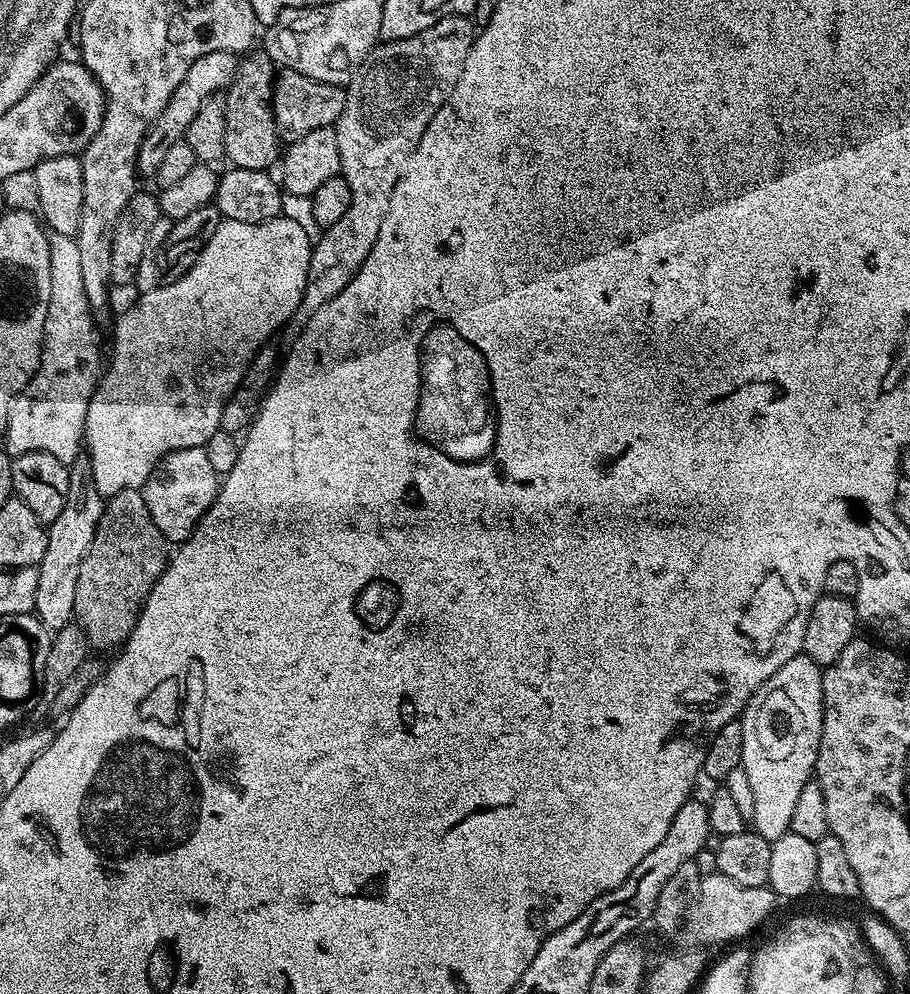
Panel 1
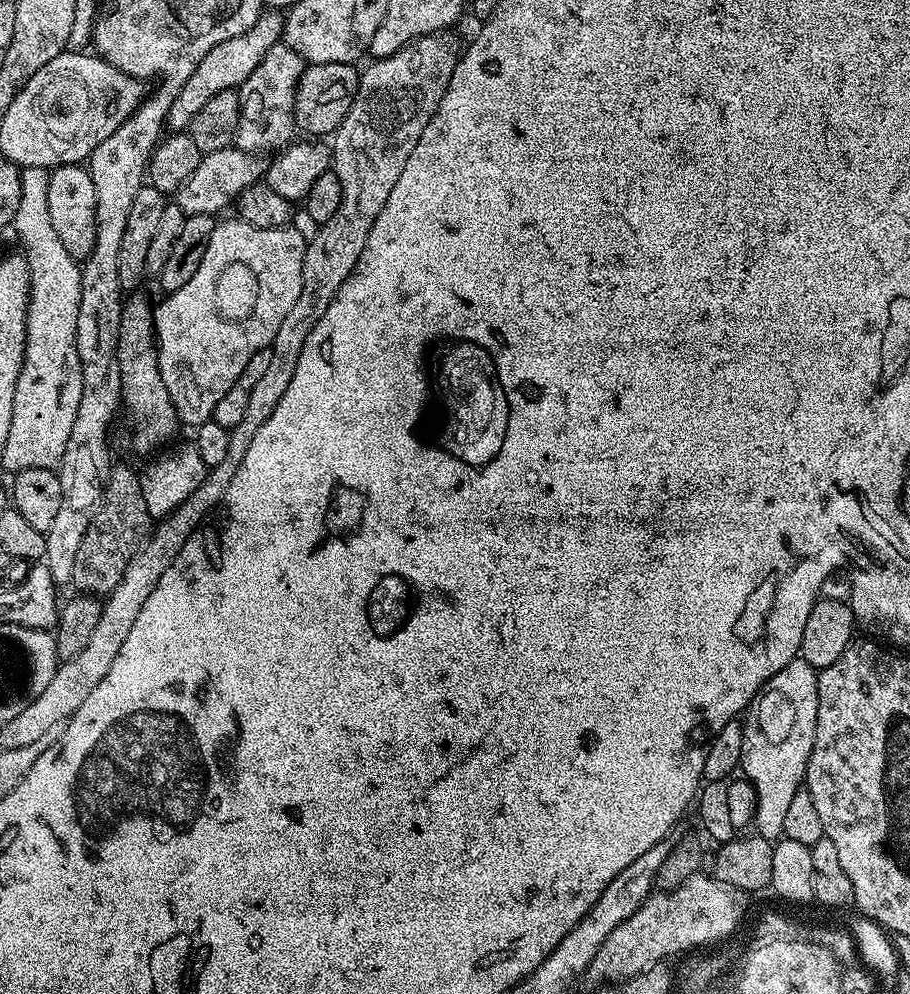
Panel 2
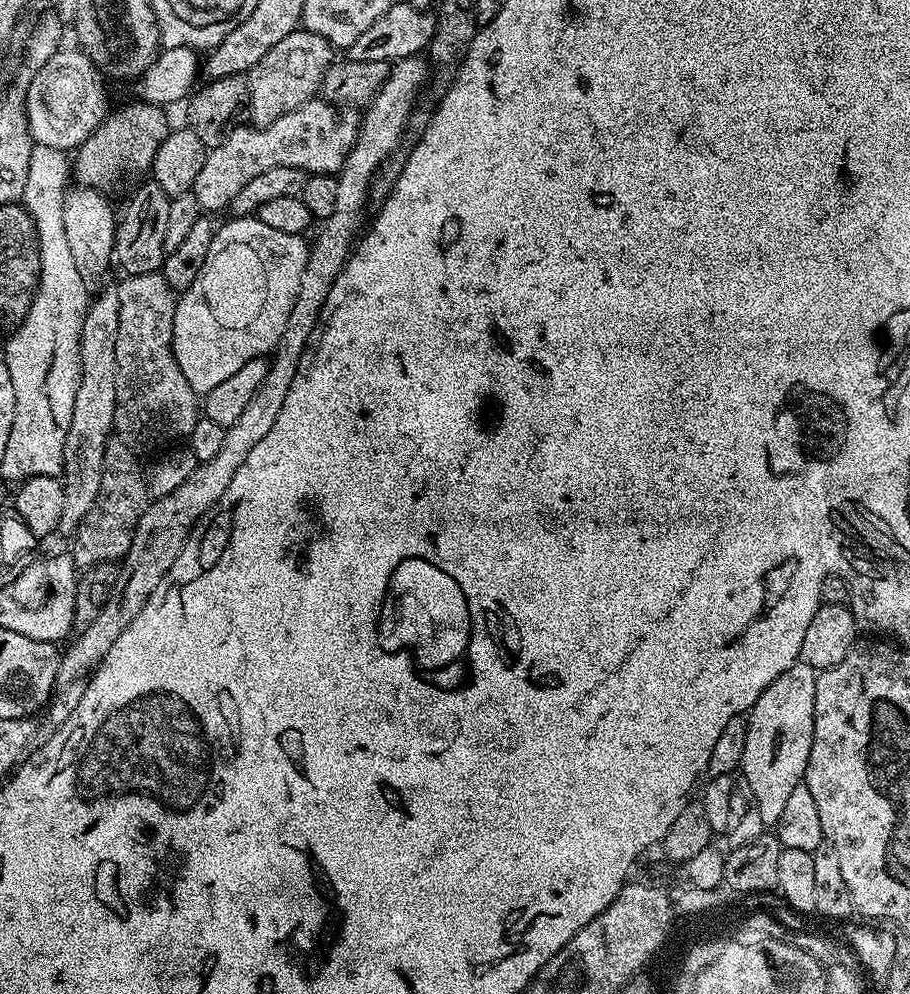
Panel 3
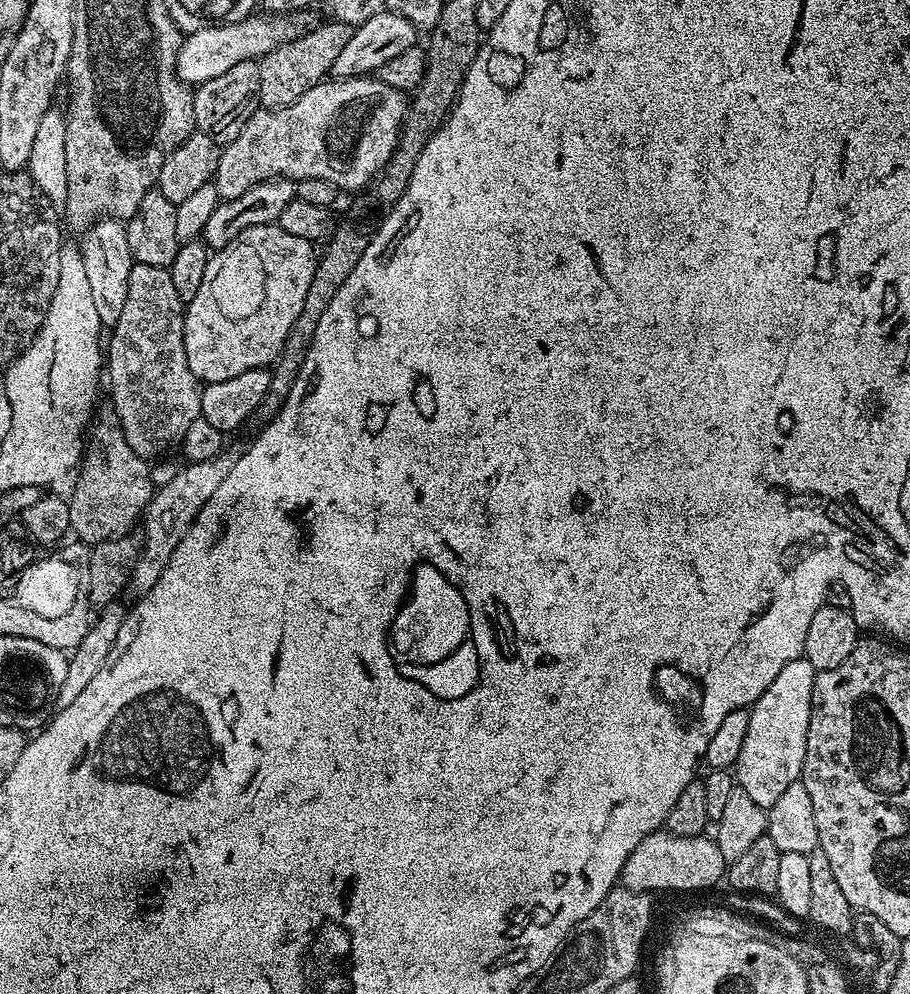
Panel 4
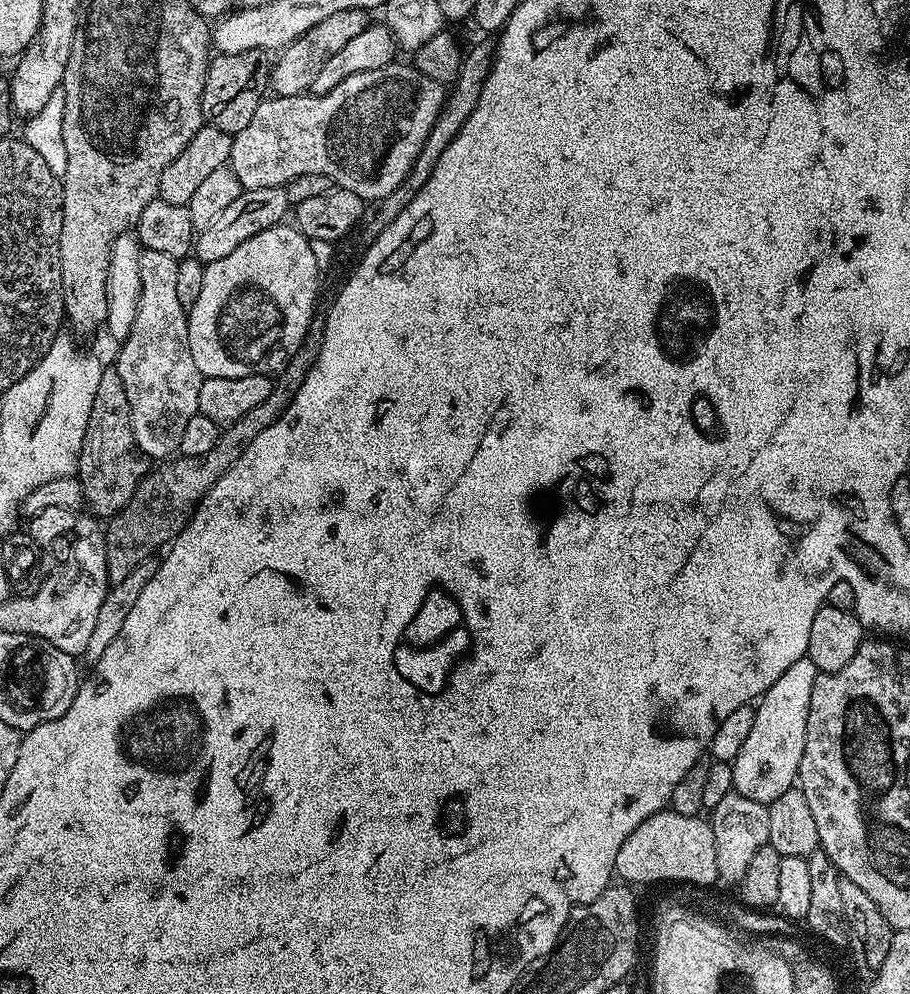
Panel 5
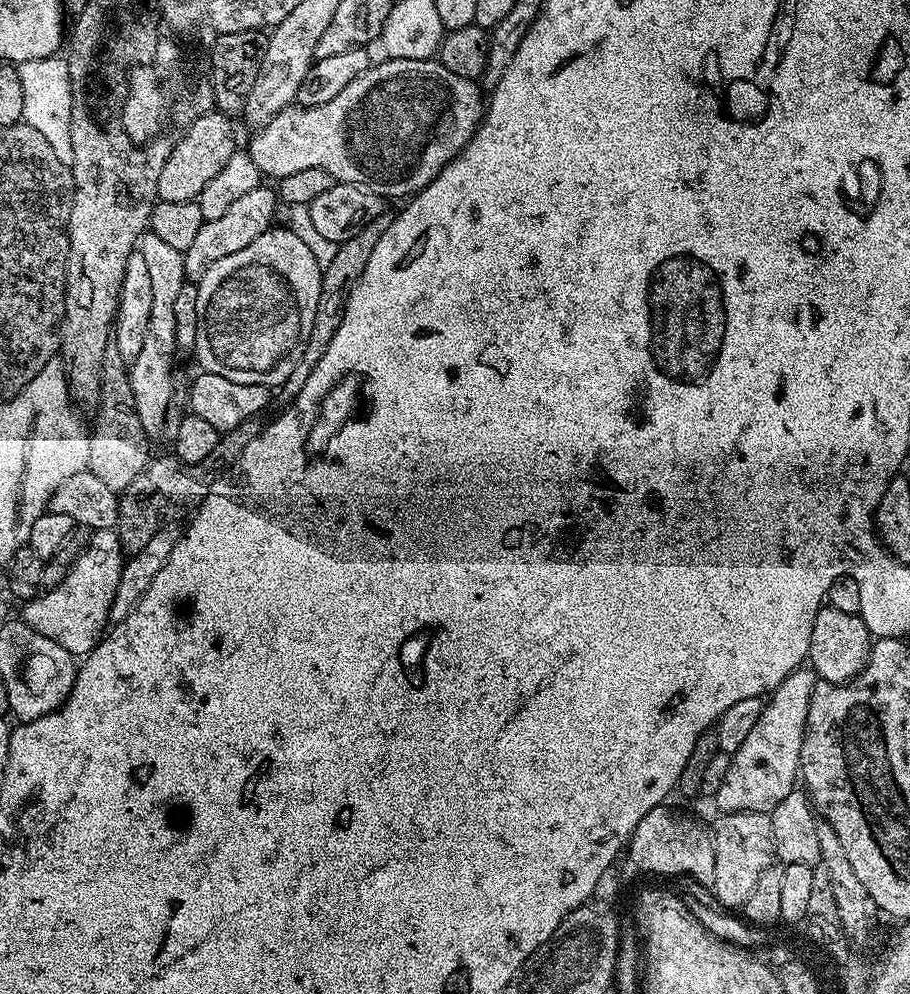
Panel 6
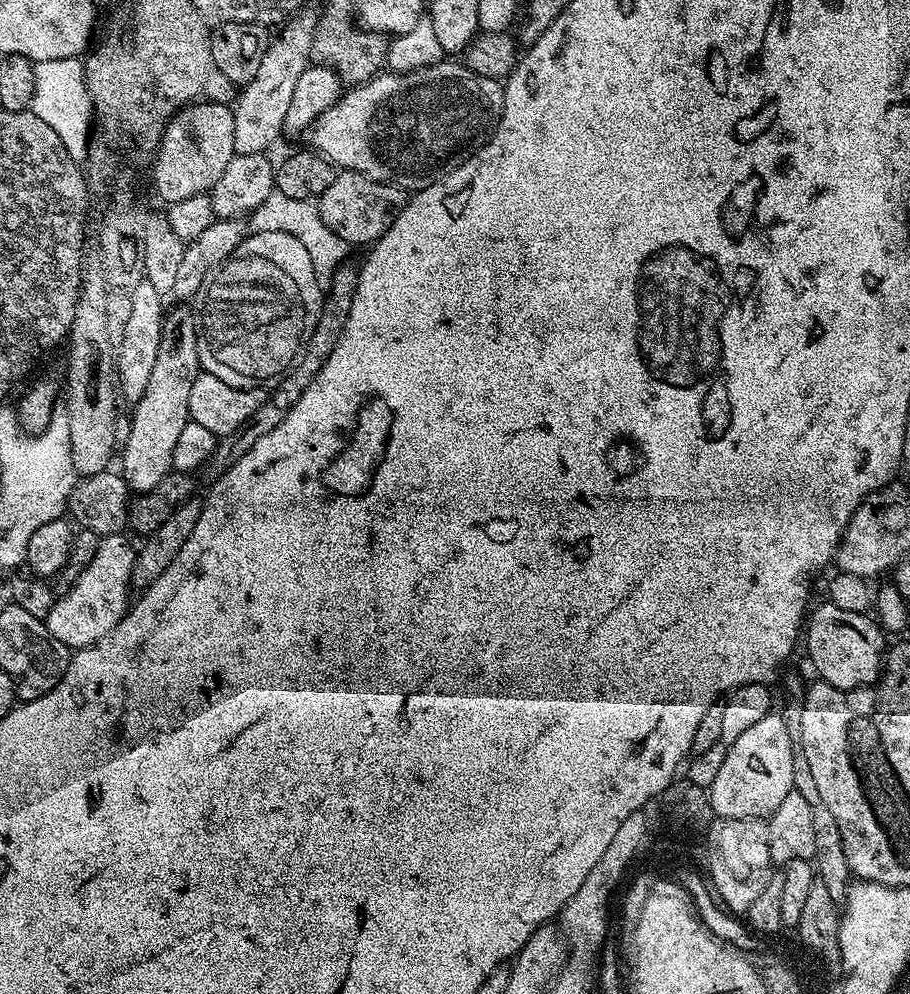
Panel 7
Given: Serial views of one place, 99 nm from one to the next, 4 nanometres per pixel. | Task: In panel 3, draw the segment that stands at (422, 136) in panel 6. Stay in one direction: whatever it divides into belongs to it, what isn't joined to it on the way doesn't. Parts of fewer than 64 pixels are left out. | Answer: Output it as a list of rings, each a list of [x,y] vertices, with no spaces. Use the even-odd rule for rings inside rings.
[[[313,98],[269,124],[233,127],[224,141],[205,155],[191,193],[198,198],[205,213],[217,214],[231,206],[234,194],[238,194],[246,182],[258,178],[262,170],[290,166],[317,176],[339,173],[354,146],[361,119],[361,113],[355,107],[337,106],[323,98]]]

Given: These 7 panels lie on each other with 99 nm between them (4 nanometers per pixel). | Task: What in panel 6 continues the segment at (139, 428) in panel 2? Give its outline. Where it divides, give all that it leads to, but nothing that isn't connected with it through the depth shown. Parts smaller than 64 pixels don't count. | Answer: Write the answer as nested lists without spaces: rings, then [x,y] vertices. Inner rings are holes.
[[[151,230],[141,234],[138,251],[146,261],[150,274],[152,290],[150,305],[150,322],[146,326],[146,338],[142,341],[142,350],[138,350],[138,358],[130,362],[128,377],[134,390],[134,406],[138,410],[138,418],[142,422],[142,430],[150,438],[156,438],[163,432],[171,433],[176,427],[178,412],[176,408],[176,376],[172,371],[176,368],[176,335],[174,334],[174,301],[178,298],[178,290],[186,282],[184,275],[184,254],[174,250],[158,234]]]

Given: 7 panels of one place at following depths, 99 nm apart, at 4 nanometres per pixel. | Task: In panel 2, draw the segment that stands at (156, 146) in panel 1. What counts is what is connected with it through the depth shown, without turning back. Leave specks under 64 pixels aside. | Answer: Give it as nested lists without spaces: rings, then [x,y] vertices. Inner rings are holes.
[[[264,10],[254,22],[254,26],[250,26],[250,30],[234,38],[226,38],[226,42],[218,42],[218,46],[206,50],[206,58],[198,62],[194,74],[190,74],[182,90],[178,90],[178,98],[174,98],[168,111],[167,127],[172,132],[185,131],[192,123],[194,114],[198,114],[198,110],[202,110],[202,106],[206,106],[206,102],[210,102],[214,94],[239,89],[240,85],[246,82],[246,78],[254,74],[254,66],[258,66],[258,62],[266,58],[266,50],[270,50],[270,46],[281,43],[283,34],[284,16],[276,10]]]

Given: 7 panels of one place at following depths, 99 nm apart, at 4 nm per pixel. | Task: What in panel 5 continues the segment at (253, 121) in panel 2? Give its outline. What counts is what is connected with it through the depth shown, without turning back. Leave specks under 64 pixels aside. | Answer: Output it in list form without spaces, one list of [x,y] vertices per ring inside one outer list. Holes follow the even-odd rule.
[[[354,8],[352,10],[338,10],[338,14],[332,14],[330,18],[320,22],[306,34],[302,34],[298,39],[289,44],[275,57],[274,63],[270,68],[270,88],[278,96],[302,96],[311,89],[314,78],[346,46],[346,42],[351,42],[362,30],[366,30],[370,23],[369,13],[363,8]],[[280,56],[280,57],[279,57]],[[277,58],[277,60],[276,60]]]

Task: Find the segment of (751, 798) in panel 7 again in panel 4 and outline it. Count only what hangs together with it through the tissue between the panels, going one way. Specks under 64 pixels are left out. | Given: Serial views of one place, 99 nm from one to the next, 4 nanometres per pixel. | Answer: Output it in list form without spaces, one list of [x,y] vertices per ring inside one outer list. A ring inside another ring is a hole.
[[[803,658],[788,663],[750,708],[750,727],[734,765],[734,780],[765,810],[800,779],[806,758],[806,738],[812,709],[812,687],[817,670]]]

